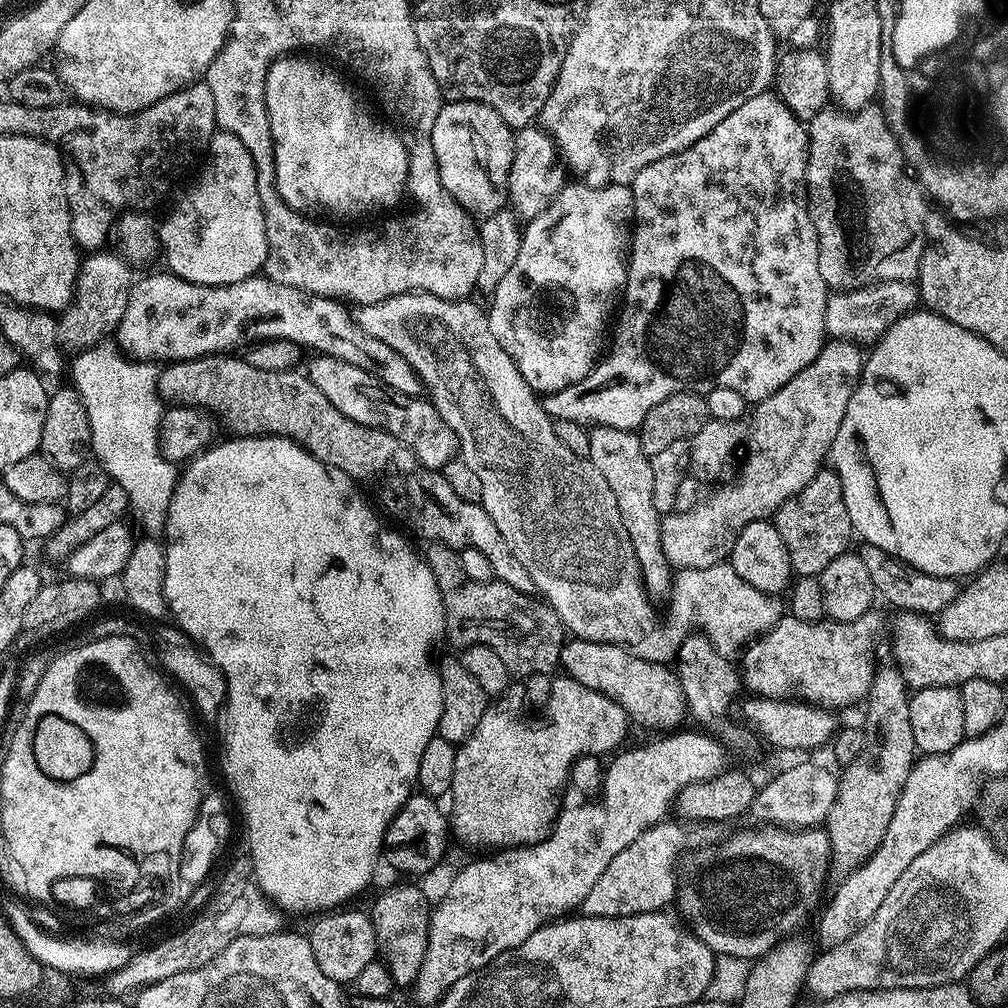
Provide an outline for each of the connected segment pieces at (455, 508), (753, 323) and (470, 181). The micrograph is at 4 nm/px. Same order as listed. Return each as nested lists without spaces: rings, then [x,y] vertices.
[[[217,354],[215,356],[201,356],[198,360],[181,360],[172,362],[167,365],[168,368],[159,373],[156,377],[156,391],[160,393],[161,401],[168,406],[183,406],[186,408],[197,408],[199,410],[207,410],[217,421],[219,419],[226,427],[229,428],[233,437],[237,436],[281,436],[287,440],[293,440],[295,444],[305,448],[311,456],[318,458],[326,466],[330,466],[334,470],[342,470],[342,474],[346,474],[352,480],[355,480],[357,485],[363,486],[369,493],[370,491],[376,495],[375,503],[385,508],[390,515],[396,520],[401,520],[406,527],[412,532],[417,532],[424,539],[424,542],[433,544],[444,544],[447,548],[462,549],[462,548],[477,548],[481,554],[486,554],[486,559],[492,567],[492,575],[495,579],[503,582],[506,586],[514,586],[514,590],[522,590],[529,594],[536,592],[534,582],[530,578],[530,574],[526,574],[526,566],[522,566],[522,562],[518,562],[518,558],[514,558],[514,554],[510,550],[510,546],[506,546],[506,538],[502,538],[498,526],[494,526],[494,518],[490,518],[490,514],[486,514],[483,504],[474,502],[466,502],[462,498],[458,498],[458,494],[454,494],[454,490],[450,490],[450,482],[446,482],[446,478],[435,468],[427,468],[422,466],[422,462],[418,462],[418,458],[414,458],[414,454],[405,444],[398,442],[398,438],[394,438],[391,434],[384,431],[383,428],[371,428],[370,426],[362,426],[358,422],[354,422],[350,418],[346,418],[346,414],[342,414],[342,410],[337,410],[330,402],[330,398],[326,398],[326,394],[322,394],[322,390],[318,390],[318,386],[314,386],[314,382],[310,382],[310,378],[300,370],[291,372],[275,372],[274,370],[258,370],[258,366],[250,366],[250,362],[246,358],[241,358],[236,354]]]
[[[769,90],[758,94],[754,98],[750,98],[750,102],[742,102],[738,106],[738,110],[734,110],[734,114],[726,114],[726,118],[722,118],[722,122],[718,122],[718,126],[714,126],[714,130],[710,134],[706,134],[702,138],[698,138],[698,142],[694,142],[694,146],[690,146],[681,152],[670,154],[666,158],[658,158],[658,162],[650,162],[650,166],[643,168],[638,175],[632,179],[632,211],[634,213],[634,231],[630,236],[630,255],[628,258],[628,283],[624,286],[622,293],[622,307],[618,312],[618,320],[620,316],[620,325],[616,328],[616,337],[610,340],[610,348],[612,344],[612,353],[605,355],[603,359],[597,363],[592,369],[591,374],[586,378],[582,378],[578,382],[574,382],[570,386],[566,386],[557,392],[547,393],[543,397],[542,403],[546,414],[552,417],[553,421],[569,420],[570,422],[578,422],[585,426],[590,425],[608,425],[618,430],[626,430],[631,432],[639,429],[642,418],[646,418],[646,414],[650,414],[650,410],[654,406],[658,406],[658,402],[662,402],[662,398],[670,398],[670,394],[678,394],[679,392],[699,392],[706,394],[715,388],[725,388],[726,390],[735,390],[736,393],[742,394],[742,398],[749,402],[759,402],[770,398],[770,394],[774,394],[778,390],[782,390],[782,386],[786,386],[786,382],[790,382],[790,378],[794,378],[794,374],[798,374],[798,370],[806,370],[806,366],[810,366],[810,362],[814,362],[818,358],[820,351],[824,349],[826,343],[826,302],[830,295],[828,283],[822,278],[822,273],[818,270],[818,233],[812,221],[812,214],[808,210],[808,129],[802,121],[796,117],[791,110],[780,101],[775,91]]]
[[[454,100],[441,107],[438,122],[434,122],[432,131],[434,158],[438,158],[438,174],[442,186],[450,190],[450,194],[472,217],[483,218],[495,212],[505,211],[508,204],[508,175],[513,139],[513,129],[509,128],[506,121],[490,106],[473,100]]]

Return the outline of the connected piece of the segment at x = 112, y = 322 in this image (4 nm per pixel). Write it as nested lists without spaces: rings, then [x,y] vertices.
[[[97,250],[81,259],[72,302],[59,313],[56,326],[60,339],[59,347],[64,350],[69,348],[72,354],[79,354],[85,348],[101,343],[105,339],[104,331],[108,331],[108,334],[115,333],[122,314],[126,314],[126,302],[132,293],[134,272],[119,254],[109,252]]]

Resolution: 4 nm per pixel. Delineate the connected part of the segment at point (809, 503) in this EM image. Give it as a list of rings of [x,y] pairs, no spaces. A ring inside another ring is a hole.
[[[821,470],[817,476],[810,478],[806,486],[794,498],[790,498],[776,512],[774,523],[782,542],[786,542],[786,554],[790,554],[790,566],[797,577],[819,576],[834,558],[849,551],[851,540],[854,540],[854,529],[850,514],[846,510],[846,498],[842,494],[842,482],[835,470]]]

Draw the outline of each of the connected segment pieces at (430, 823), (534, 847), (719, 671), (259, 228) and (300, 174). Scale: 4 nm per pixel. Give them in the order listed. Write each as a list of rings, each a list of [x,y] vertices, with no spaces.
[[[413,794],[408,797],[398,810],[398,814],[388,824],[384,835],[382,849],[383,859],[396,872],[405,872],[405,877],[420,878],[423,872],[428,872],[444,856],[450,841],[450,820],[439,808],[437,801],[431,796]]]
[[[676,730],[671,734],[661,735],[660,740],[652,740],[645,748],[632,748],[629,752],[620,750],[611,757],[612,760],[607,761],[604,771],[604,784],[602,795],[598,802],[580,802],[584,804],[576,804],[573,808],[568,808],[559,813],[555,824],[552,826],[552,833],[545,840],[539,840],[537,844],[526,844],[523,848],[505,848],[497,851],[495,854],[488,854],[485,860],[472,860],[452,881],[448,884],[448,893],[440,900],[440,905],[431,909],[432,921],[430,922],[430,930],[428,931],[428,945],[426,946],[426,958],[422,958],[422,966],[418,970],[414,981],[414,989],[416,988],[416,1000],[420,1004],[428,1004],[434,1006],[439,1000],[444,997],[450,990],[450,986],[454,986],[454,982],[458,982],[458,978],[463,976],[471,976],[486,967],[492,959],[498,954],[502,954],[506,950],[510,950],[514,946],[518,946],[522,942],[526,942],[526,938],[530,938],[530,934],[534,934],[534,930],[538,930],[543,924],[555,921],[557,918],[564,918],[573,910],[579,909],[584,899],[590,894],[594,884],[598,882],[598,878],[602,877],[602,872],[606,870],[616,854],[621,854],[640,834],[650,827],[654,827],[668,816],[667,812],[673,807],[676,795],[687,784],[693,784],[699,780],[708,780],[711,776],[717,776],[718,773],[725,771],[724,764],[724,748],[716,740],[711,740],[711,735],[705,734],[703,731],[695,730],[696,732],[684,732],[685,730]]]
[[[694,634],[689,637],[683,647],[680,648],[678,657],[678,683],[684,691],[684,697],[688,699],[687,711],[697,720],[699,727],[704,730],[712,730],[715,724],[720,724],[732,712],[732,703],[736,695],[742,692],[742,676],[731,664],[725,653],[719,652],[715,646],[703,634]]]
[[[219,130],[210,138],[206,149],[207,156],[204,173],[201,174],[200,181],[193,186],[192,192],[186,193],[177,202],[176,209],[164,221],[159,221],[162,260],[163,263],[168,263],[165,264],[167,271],[186,282],[206,286],[237,284],[257,275],[268,257],[266,222],[258,198],[254,158],[250,158],[250,150],[246,150],[246,146],[242,146],[242,141],[234,138],[234,134]]]
[[[307,55],[280,57],[270,66],[264,83],[264,101],[274,142],[278,194],[282,194],[291,208],[337,221],[347,216],[364,216],[367,212],[380,212],[383,208],[394,207],[408,182],[408,148],[404,145],[401,133],[383,119],[375,120],[368,113],[367,106],[344,85],[338,73],[304,56]]]

